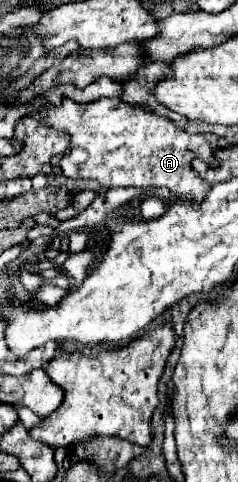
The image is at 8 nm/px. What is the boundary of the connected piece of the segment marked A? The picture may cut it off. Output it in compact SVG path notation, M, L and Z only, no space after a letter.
M64 97L58 105L48 105L46 111L34 109L30 115L46 119L54 129L70 133L70 149L59 161L66 177L96 179L104 187L168 187L178 199L190 197L194 205L210 189L210 185L200 185L202 177L192 169L192 159L214 159L208 139L200 133L188 133L174 121L138 109L132 103L108 97L92 103L76 103Z

